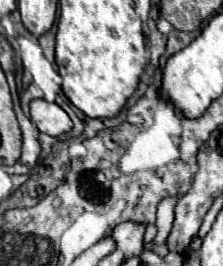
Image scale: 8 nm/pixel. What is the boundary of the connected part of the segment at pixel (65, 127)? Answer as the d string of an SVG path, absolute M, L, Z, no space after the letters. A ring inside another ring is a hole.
M46 100L30 102L30 118L40 132L50 136L62 136L72 128L70 116L58 104L50 104Z

